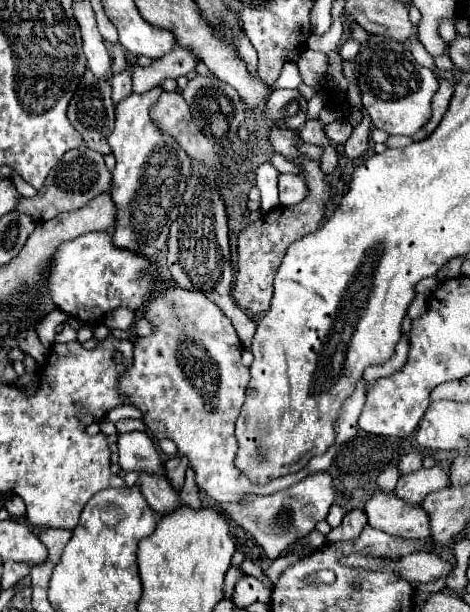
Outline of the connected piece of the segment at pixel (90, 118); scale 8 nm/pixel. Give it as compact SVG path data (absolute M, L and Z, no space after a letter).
M88 68L82 74L82 80L78 82L78 88L68 104L68 120L72 122L72 126L82 134L84 142L88 148L98 150L100 154L110 154L110 146L108 146L108 136L114 130L114 104L110 100L110 82L108 80L98 80Z

